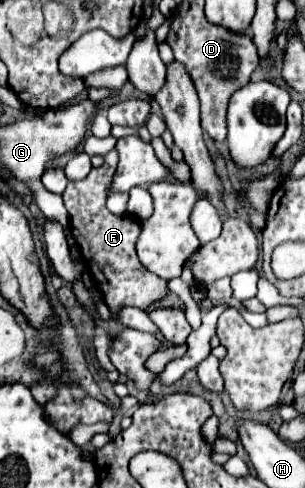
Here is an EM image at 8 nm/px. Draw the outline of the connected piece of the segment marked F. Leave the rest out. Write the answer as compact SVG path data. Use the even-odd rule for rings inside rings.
M112 149L104 157L104 165L92 169L90 175L82 181L68 183L66 191L62 193L64 205L70 213L72 235L76 245L82 251L82 257L94 277L96 287L100 289L104 303L112 309L114 317L120 307L138 307L148 309L156 299L162 299L168 293L166 281L158 279L158 275L150 273L136 255L136 239L138 239L138 221L132 215L114 215L106 209L106 191L112 183L112 175L116 171L118 153ZM102 275L106 281L102 281Z

